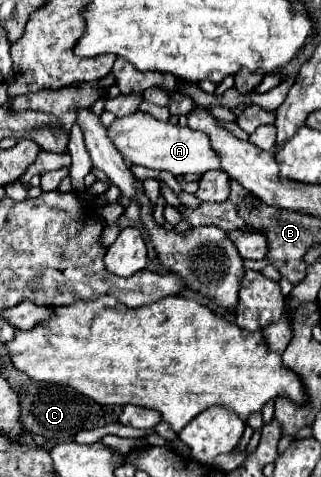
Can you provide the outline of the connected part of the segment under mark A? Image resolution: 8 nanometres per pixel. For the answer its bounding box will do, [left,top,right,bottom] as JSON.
[107,111,219,177]

